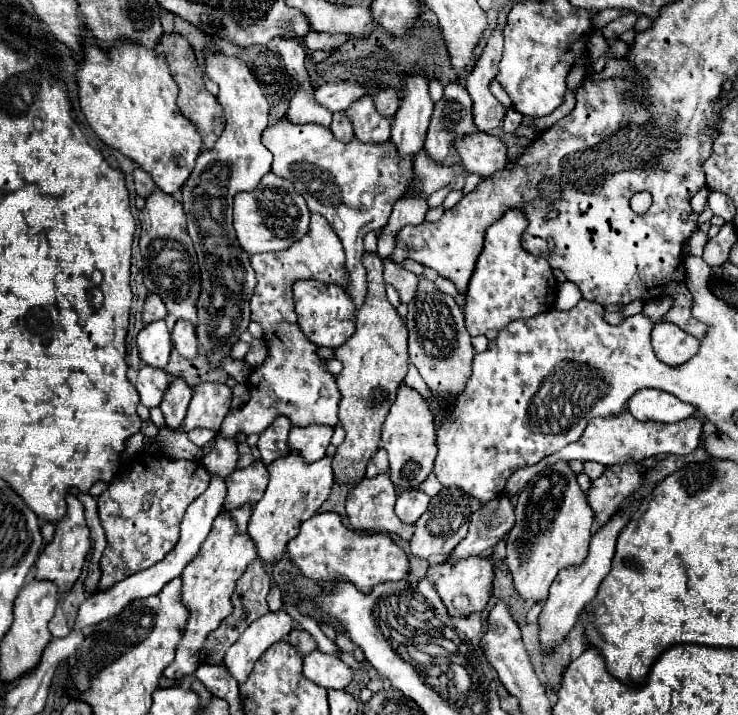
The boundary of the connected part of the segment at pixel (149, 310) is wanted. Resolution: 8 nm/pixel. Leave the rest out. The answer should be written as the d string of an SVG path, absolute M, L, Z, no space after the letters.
M149 293L147 299L145 299L145 309L143 309L143 323L151 323L151 321L157 321L157 319L165 319L167 315L167 309L163 305L163 301L159 299L159 295L153 295Z

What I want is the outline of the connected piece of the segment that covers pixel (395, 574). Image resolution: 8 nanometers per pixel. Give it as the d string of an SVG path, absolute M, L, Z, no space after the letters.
M315 513L301 523L299 535L287 543L291 563L313 581L333 581L339 575L347 577L361 591L371 591L373 585L385 581L401 581L407 575L407 555L387 535L363 535L349 531L337 513Z

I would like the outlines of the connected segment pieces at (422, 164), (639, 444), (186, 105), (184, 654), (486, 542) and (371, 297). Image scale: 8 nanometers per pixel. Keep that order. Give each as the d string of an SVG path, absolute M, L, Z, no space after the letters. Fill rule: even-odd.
M425 149L415 157L413 163L413 179L405 191L403 197L413 195L413 197L429 197L431 193L449 187L451 191L461 191L465 187L467 171L465 167L459 165L437 165L433 163Z
M627 411L619 413L615 417L609 417L609 419L601 419L601 417L599 419L591 419L579 441L563 447L563 451L557 451L555 455L549 455L547 459L539 461L537 465L531 465L531 467L515 471L507 479L505 495L511 497L511 495L519 493L529 479L533 479L535 475L539 475L539 471L545 471L547 465L557 463L557 461L581 459L581 461L597 461L597 463L603 463L603 465L619 465L619 463L623 463L627 459L641 461L641 459L647 459L647 457L653 457L653 455L659 455L659 453L689 455L689 453L693 453L697 449L699 439L701 439L701 431L703 431L703 421L697 419L697 417L687 417L685 421L677 421L677 423L671 423L671 425L655 423L655 421L641 423L633 415L629 415Z
M165 35L165 37L161 39L161 43L157 45L157 51L167 55L171 75L173 75L175 83L179 85L179 99L177 99L177 105L179 105L181 113L197 127L197 131L199 131L199 135L201 135L201 139L203 139L205 149L213 147L215 141L219 139L219 135L223 133L225 117L223 117L221 105L219 105L217 99L205 89L203 79L197 75L197 69L195 69L195 55L193 55L193 51L191 51L191 45L189 45L183 37L179 37L179 35L171 35L171 37Z
M245 503L243 507L237 507L233 511L221 511L217 515L217 519L213 521L213 529L207 535L207 539L203 541L199 553L195 555L195 559L191 563L187 563L181 579L183 579L183 603L187 603L187 609L191 611L191 617L187 621L183 639L177 647L175 653L175 661L163 671L165 677L169 679L181 679L185 675L195 673L195 669L199 667L199 651L201 645L205 641L205 637L209 635L211 629L217 629L221 619L225 619L231 613L231 593L235 589L237 579L243 575L245 567L249 567L255 559L255 541L251 539L251 535L247 533L247 523L251 517L251 503ZM187 645L193 645L193 653Z
M499 497L491 503L485 503L471 517L467 537L455 547L455 551L451 551L451 557L447 557L447 561L489 553L491 547L495 547L495 543L503 539L503 535L513 527L513 523L513 505L507 497Z
M365 253L363 255L363 267L367 271L369 293L367 293L367 301L365 301L363 309L357 313L357 331L355 331L355 335L351 335L351 339L347 339L347 343L343 343L343 347L335 347L333 349L335 357L343 363L343 371L335 379L337 379L339 393L341 393L339 423L347 431L345 441L337 447L337 453L333 457L333 473L335 473L335 479L339 483L343 483L343 481L345 483L357 483L357 481L361 481L365 477L365 469L367 469L369 461L373 459L373 455L379 449L383 419L389 415L389 409L391 409L391 405L395 401L395 395L397 395L399 381L407 375L407 363L409 363L407 327L399 319L399 315L393 309L393 305L387 301L385 283L383 283L383 263L375 253Z

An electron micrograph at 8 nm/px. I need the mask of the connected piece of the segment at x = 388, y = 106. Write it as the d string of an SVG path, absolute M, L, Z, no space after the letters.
M385 87L375 93L375 105L383 115L393 115L399 107L399 97L393 87Z

